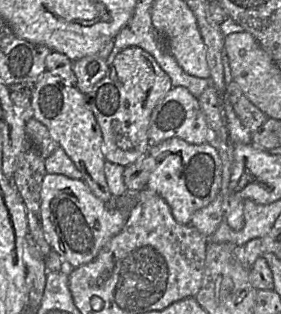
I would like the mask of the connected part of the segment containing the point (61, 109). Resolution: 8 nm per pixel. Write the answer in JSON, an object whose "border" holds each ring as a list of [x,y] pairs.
{"border":[[[45,71],[33,84],[30,97],[33,118],[48,128],[76,168],[91,192],[102,202],[108,203],[113,197],[104,173],[106,162],[103,155],[103,138],[100,127],[85,103],[84,94],[75,86],[66,85],[63,80]]]}

